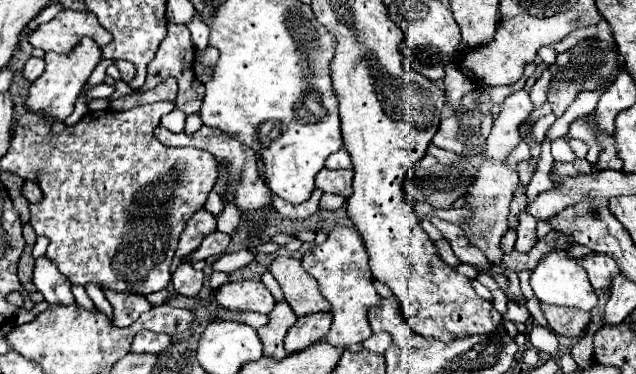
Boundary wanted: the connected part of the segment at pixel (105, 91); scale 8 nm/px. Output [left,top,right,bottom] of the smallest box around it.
[82,84,114,102]

